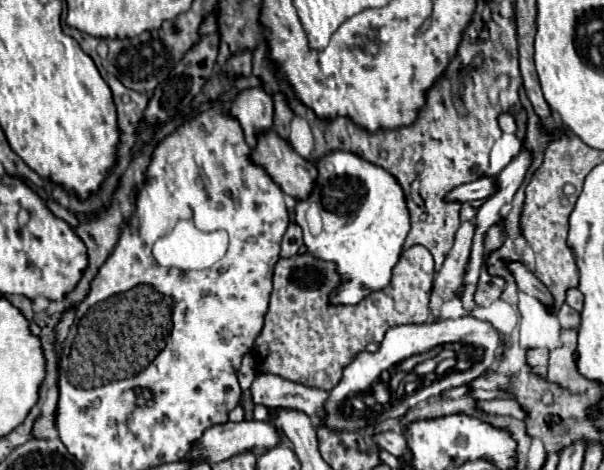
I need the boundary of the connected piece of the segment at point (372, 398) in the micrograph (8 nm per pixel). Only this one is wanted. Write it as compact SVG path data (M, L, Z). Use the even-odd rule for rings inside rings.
M464 316L458 320L438 320L434 324L410 324L394 326L386 332L378 352L360 352L352 364L344 368L340 384L330 390L326 402L326 418L320 422L332 430L364 430L376 426L388 418L400 418L404 412L418 402L440 396L446 390L468 386L472 380L484 376L492 362L498 358L496 350L504 346L500 332L486 320ZM436 346L446 346L456 352L456 358L448 358L444 364L438 364L434 372L418 376L416 372L400 370L400 364L414 356L428 352Z

